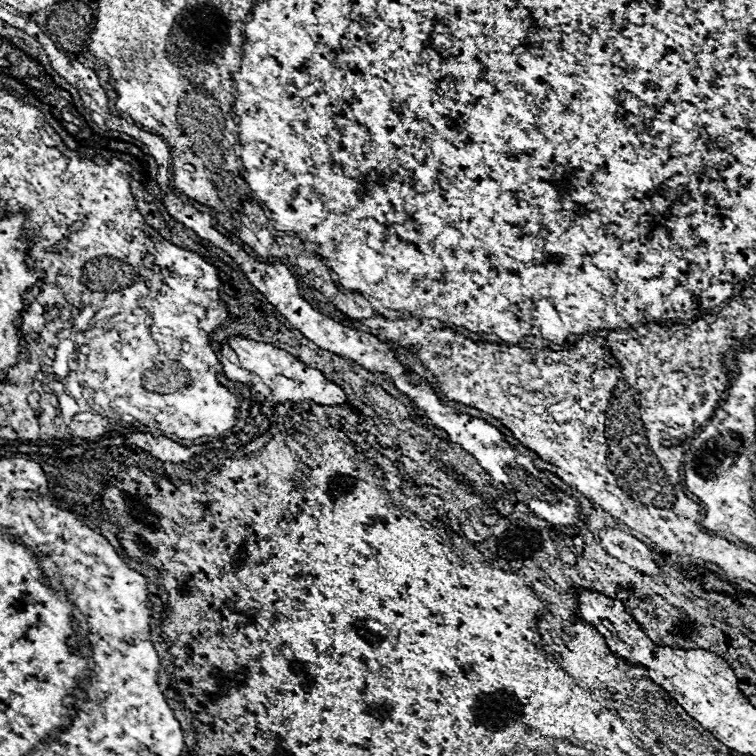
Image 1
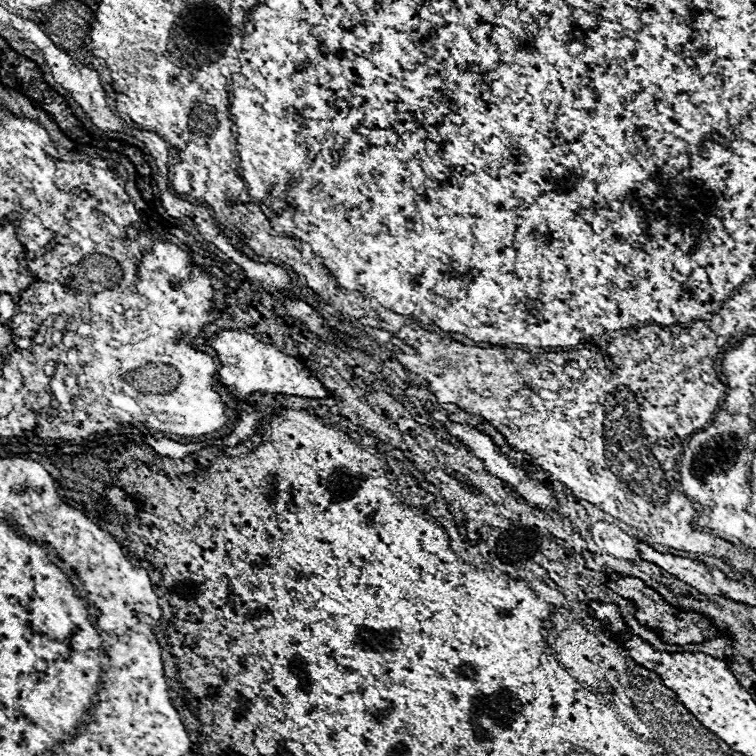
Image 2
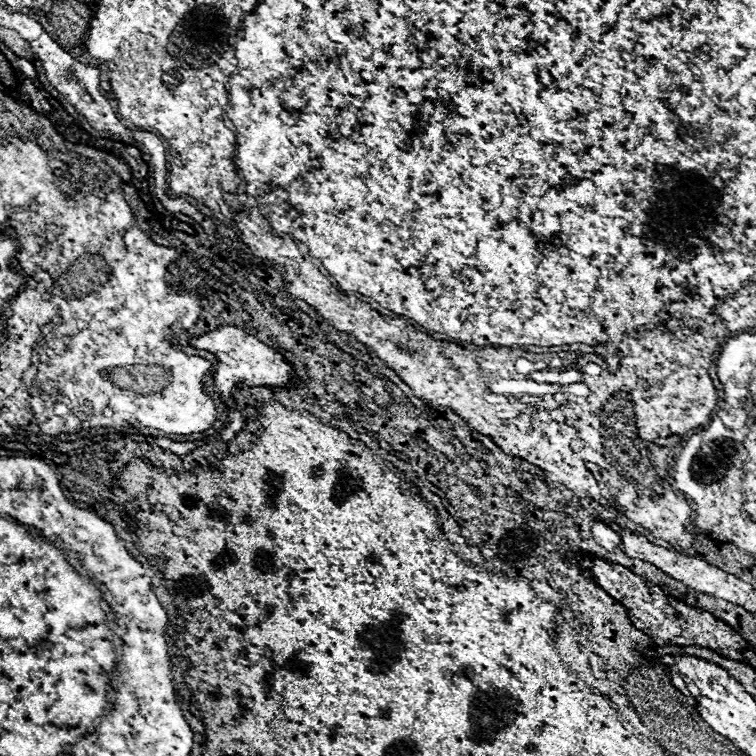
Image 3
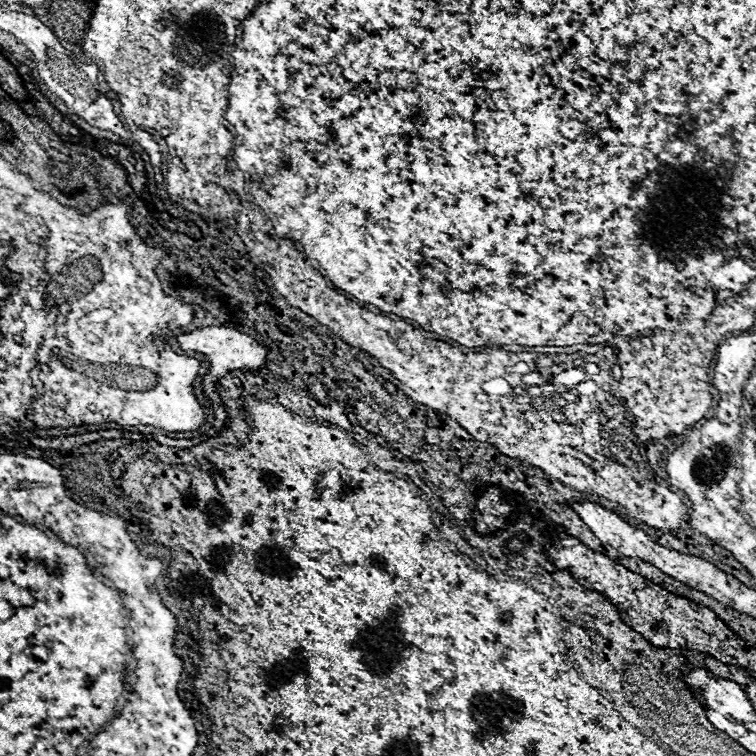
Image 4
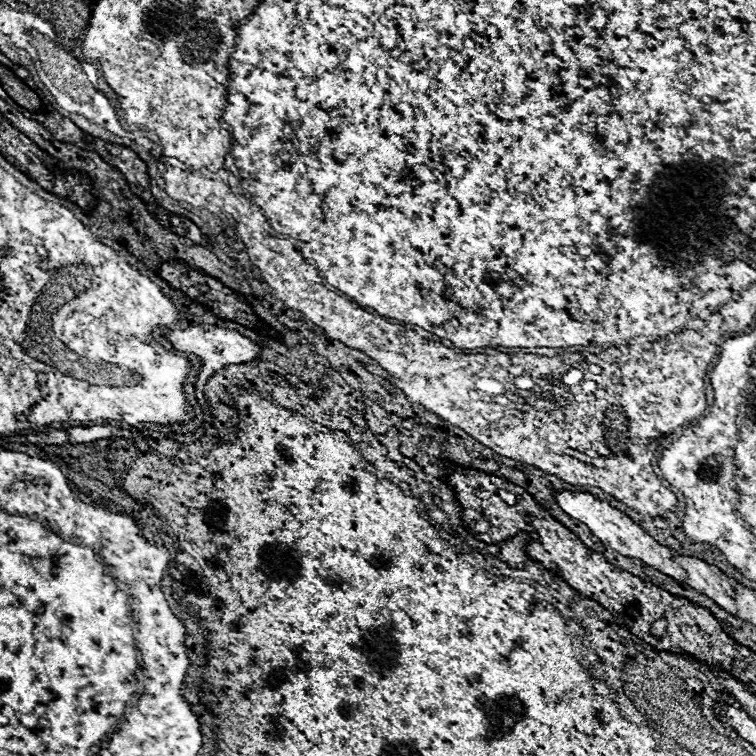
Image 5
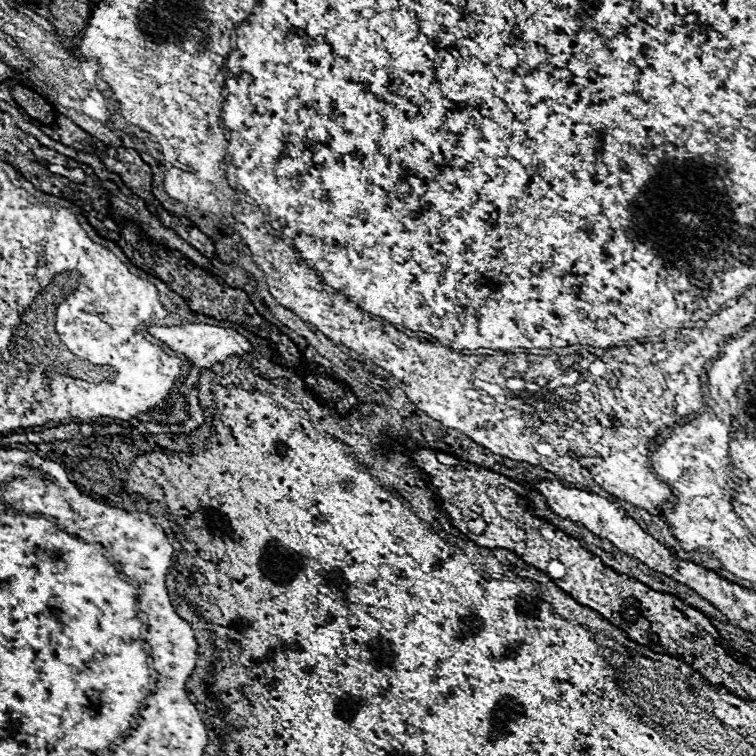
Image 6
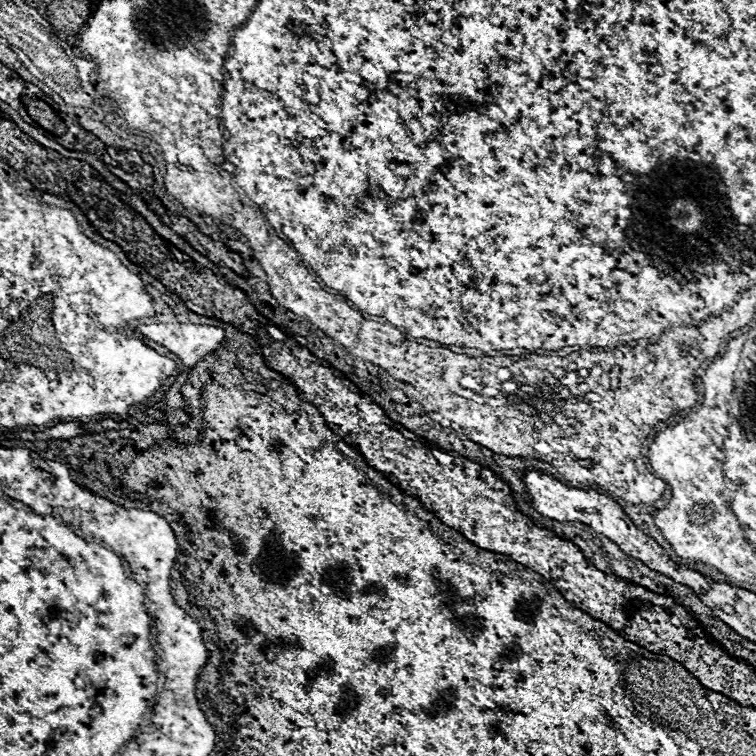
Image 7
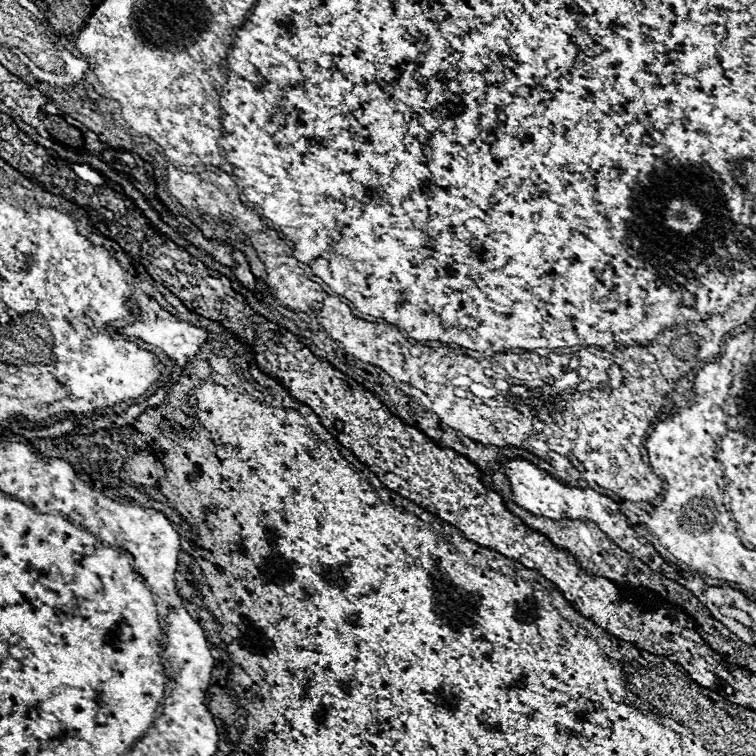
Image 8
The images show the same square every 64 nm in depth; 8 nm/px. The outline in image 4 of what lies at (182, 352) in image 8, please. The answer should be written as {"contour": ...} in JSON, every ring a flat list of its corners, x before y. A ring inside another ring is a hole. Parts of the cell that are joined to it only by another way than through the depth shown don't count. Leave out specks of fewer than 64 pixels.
{"contour":[[208,326,208,328,198,328,190,334,180,334,178,336,178,344,182,350,194,350,194,352,202,352,210,358,210,370,206,374,206,386,204,392,210,396,216,392,216,382,230,370,240,370,240,372,252,372,256,374,266,358,268,358,268,348,258,344,254,338,250,338,248,334,238,332,236,328,226,328,226,326]]}

